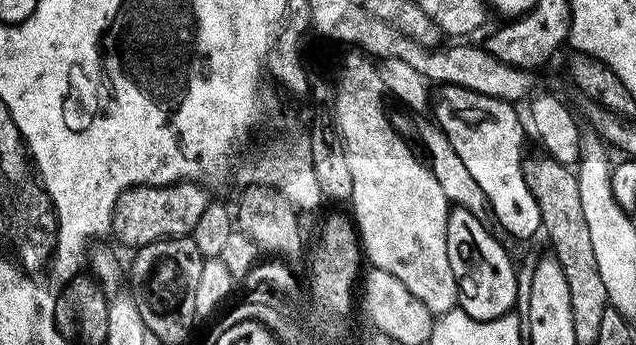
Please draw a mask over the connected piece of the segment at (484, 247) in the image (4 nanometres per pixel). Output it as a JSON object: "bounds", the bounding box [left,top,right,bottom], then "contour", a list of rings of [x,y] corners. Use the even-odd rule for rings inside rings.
{"bounds":[448,208,522,322],"contour":[[[456,208],[448,215],[450,268],[454,268],[454,276],[458,280],[458,292],[460,293],[458,306],[466,312],[466,316],[479,322],[493,322],[506,317],[517,309],[516,301],[519,298],[521,301],[522,298],[522,286],[520,290],[520,282],[516,279],[516,266],[512,263],[512,258],[503,244],[491,234],[492,232],[489,227],[482,224],[482,220],[478,220],[478,216],[474,216],[474,212],[469,210]]]}

